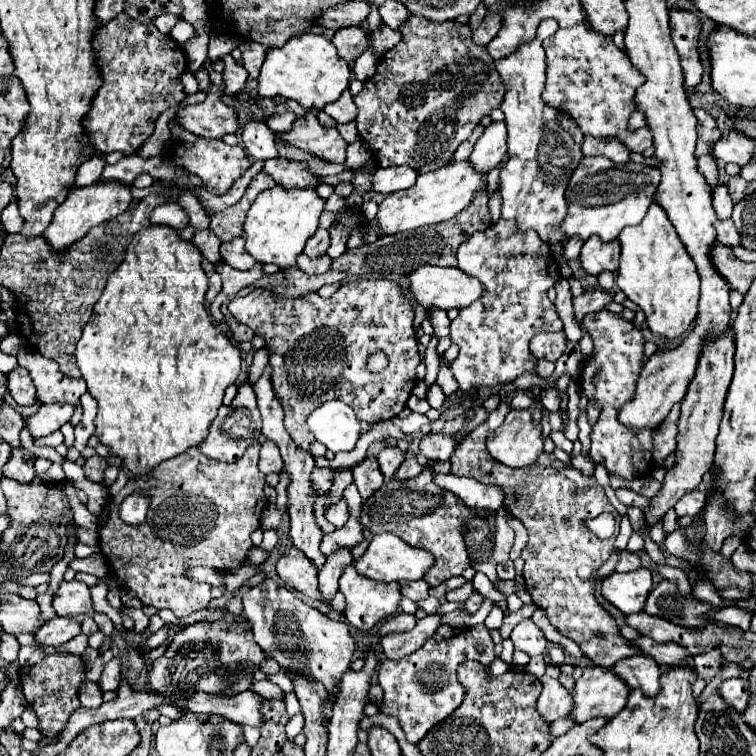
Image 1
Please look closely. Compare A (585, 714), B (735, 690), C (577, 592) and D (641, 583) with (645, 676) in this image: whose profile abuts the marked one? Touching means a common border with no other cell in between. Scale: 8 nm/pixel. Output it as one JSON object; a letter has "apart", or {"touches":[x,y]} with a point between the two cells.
{"A":{"touches":[621,678]},"B":"apart","C":{"touches":[625,657]},"D":"apart"}

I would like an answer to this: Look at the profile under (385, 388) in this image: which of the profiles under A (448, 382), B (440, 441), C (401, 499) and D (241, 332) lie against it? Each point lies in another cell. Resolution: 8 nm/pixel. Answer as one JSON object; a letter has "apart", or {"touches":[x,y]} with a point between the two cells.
{"A":"apart","B":"apart","C":"apart","D":{"touches":[239,321]}}

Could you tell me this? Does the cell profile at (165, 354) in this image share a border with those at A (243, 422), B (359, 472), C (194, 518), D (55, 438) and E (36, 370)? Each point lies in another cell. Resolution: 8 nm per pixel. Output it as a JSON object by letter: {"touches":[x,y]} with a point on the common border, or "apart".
{"A":{"touches":[210,425]},"B":"apart","C":{"touches":[161,462]},"D":"apart","E":{"touches":[85,383]}}

